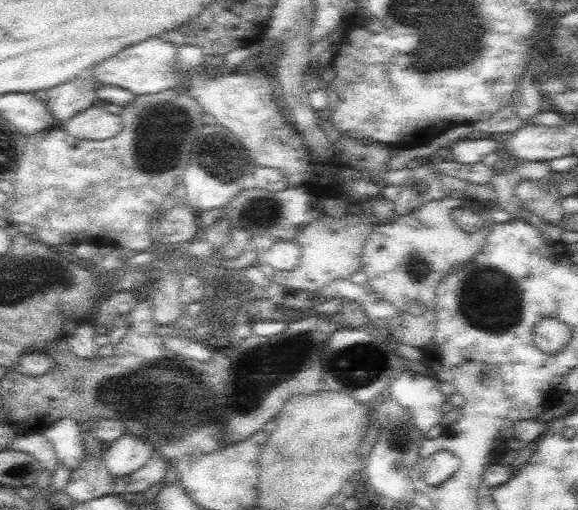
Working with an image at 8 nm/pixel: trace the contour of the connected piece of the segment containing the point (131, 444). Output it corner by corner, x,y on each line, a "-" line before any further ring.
126,432
115,442
108,444
104,459
111,474
117,478
133,474
145,466
154,449
152,442

